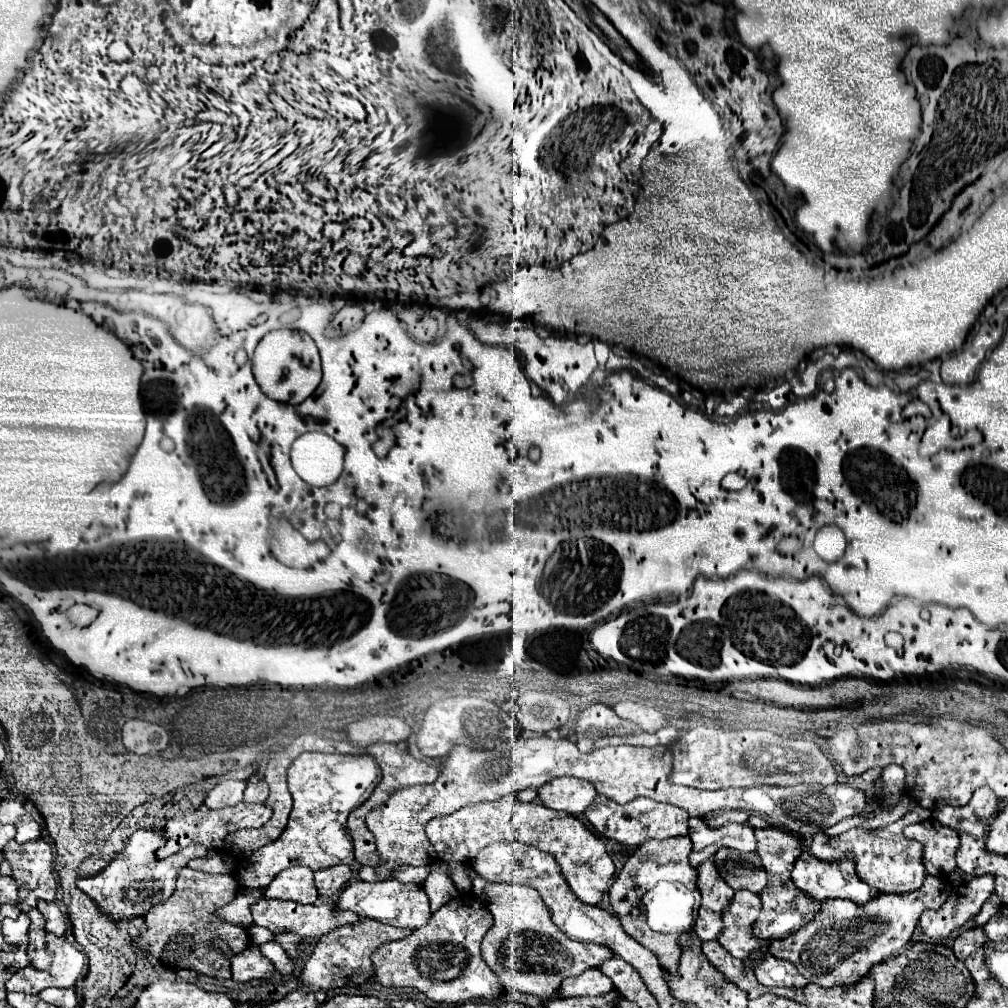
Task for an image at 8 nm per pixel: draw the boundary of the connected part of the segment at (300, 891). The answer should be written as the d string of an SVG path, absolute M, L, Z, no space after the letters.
M306 866L286 868L266 888L264 896L278 900L294 900L298 904L314 904L318 898L318 890L314 888L314 872Z

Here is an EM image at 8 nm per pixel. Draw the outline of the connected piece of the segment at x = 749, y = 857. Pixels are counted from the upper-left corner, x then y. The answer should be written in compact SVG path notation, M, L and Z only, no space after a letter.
M728 852L726 860L724 856L718 860L718 872L726 878L726 882L734 888L746 888L750 892L760 892L766 884L766 874L762 864L754 860L754 854L740 854L740 852Z

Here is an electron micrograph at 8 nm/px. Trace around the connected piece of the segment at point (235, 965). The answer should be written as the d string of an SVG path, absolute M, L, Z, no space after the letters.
M258 946L246 948L242 954L230 954L232 978L238 982L248 982L252 978L268 978L274 970L274 964L262 956Z

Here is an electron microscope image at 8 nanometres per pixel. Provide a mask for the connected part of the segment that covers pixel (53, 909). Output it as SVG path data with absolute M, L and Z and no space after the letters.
M38 900L38 910L46 918L46 932L52 932L56 936L64 936L64 932L66 932L66 914L54 902L48 904L44 900Z

